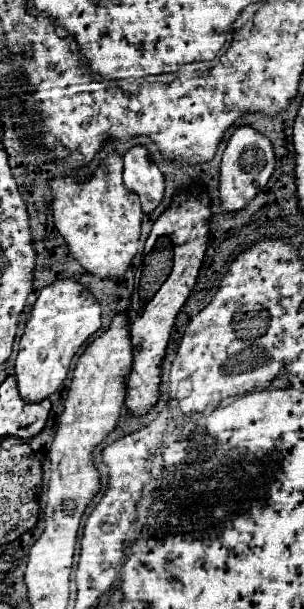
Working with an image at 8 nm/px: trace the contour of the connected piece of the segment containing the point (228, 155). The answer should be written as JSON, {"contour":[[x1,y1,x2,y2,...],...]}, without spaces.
{"contour":[[241,125,233,131,231,139,227,141,227,147,223,151,221,159,221,183,219,183,219,199,227,211,239,211,243,209,255,193,265,187,269,177,275,169,275,155,271,141,253,129,251,125]]}

